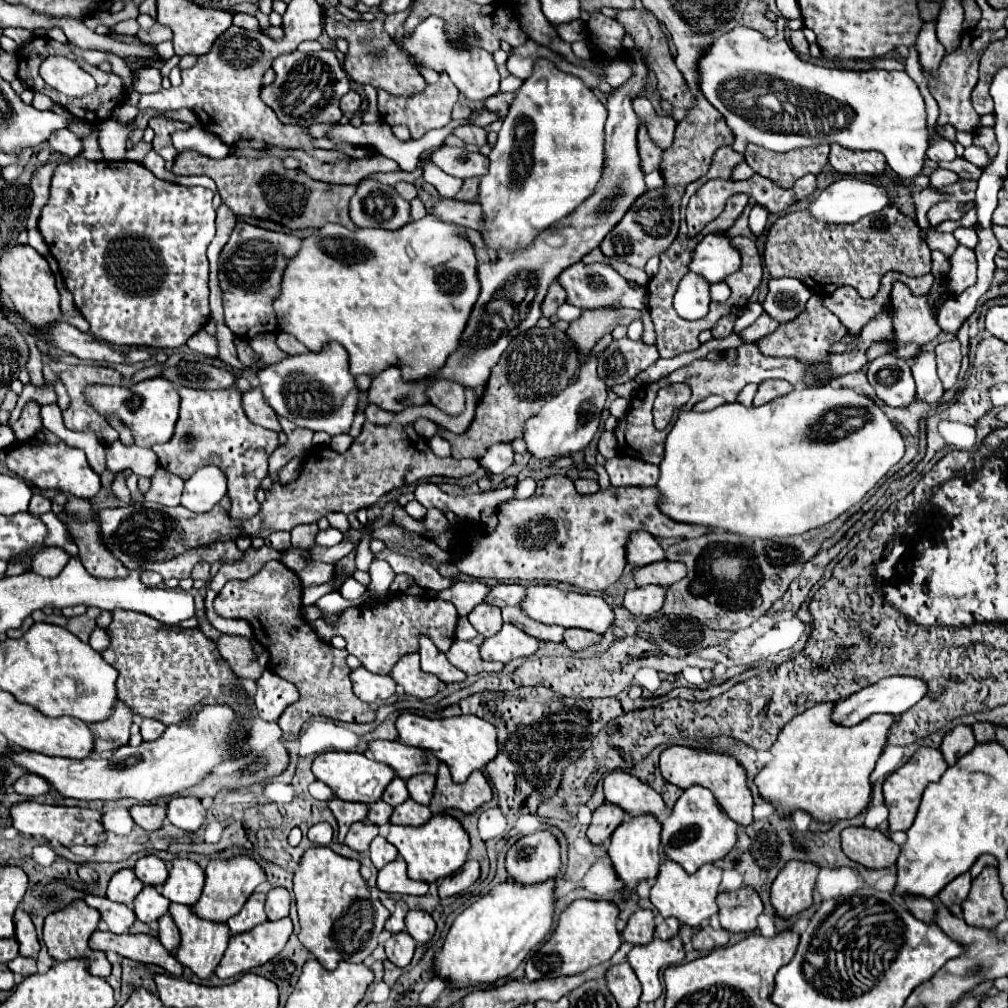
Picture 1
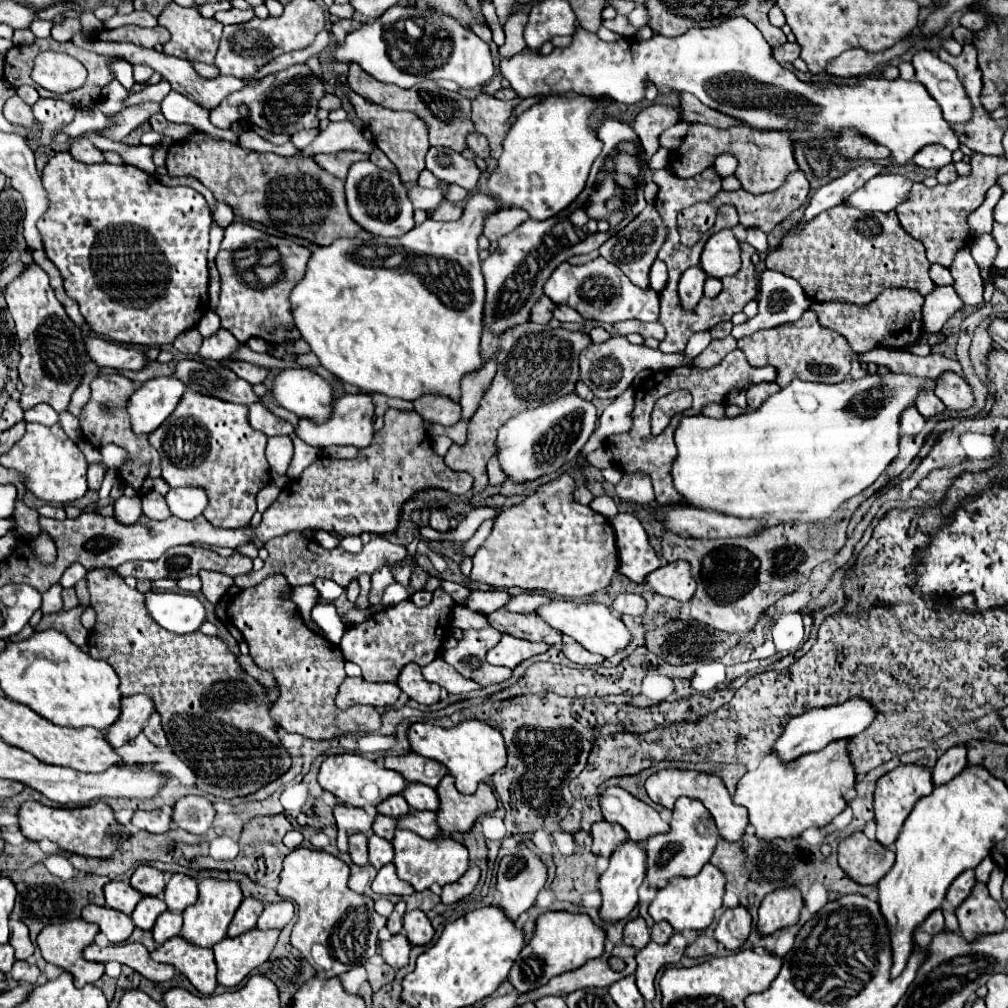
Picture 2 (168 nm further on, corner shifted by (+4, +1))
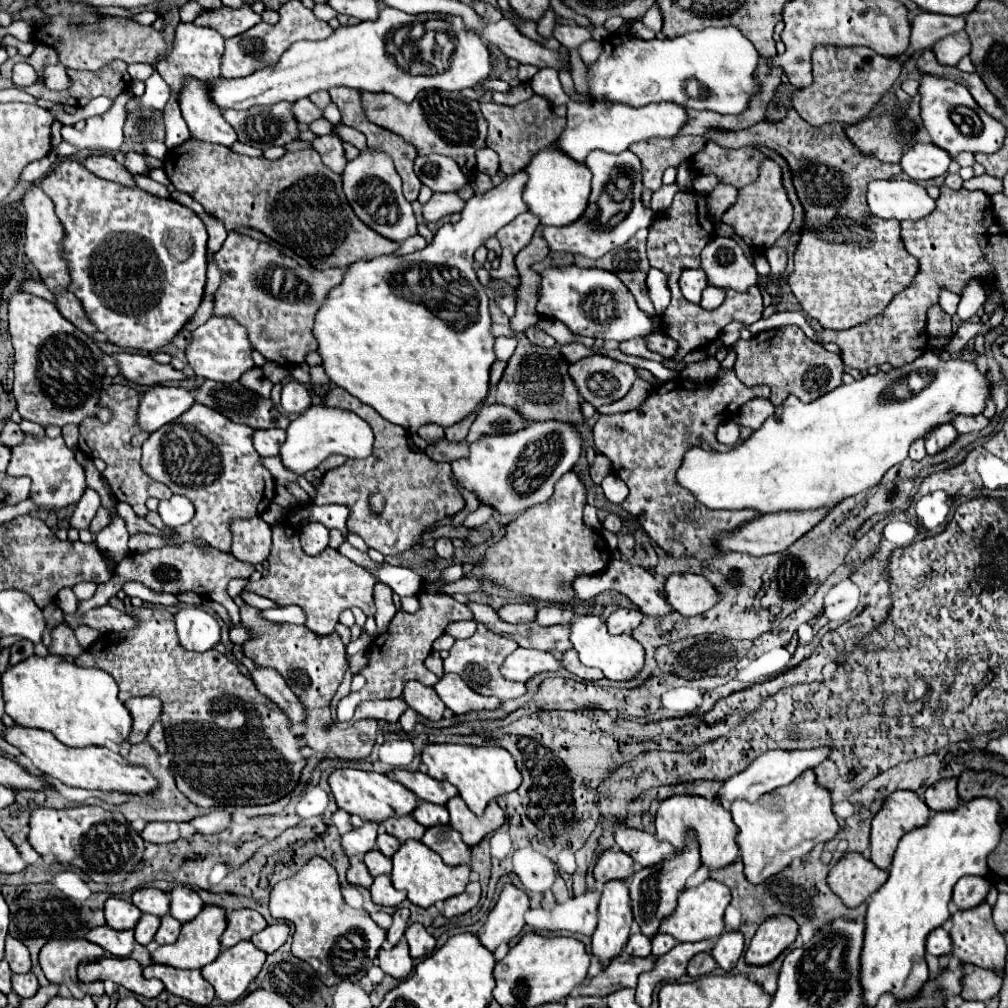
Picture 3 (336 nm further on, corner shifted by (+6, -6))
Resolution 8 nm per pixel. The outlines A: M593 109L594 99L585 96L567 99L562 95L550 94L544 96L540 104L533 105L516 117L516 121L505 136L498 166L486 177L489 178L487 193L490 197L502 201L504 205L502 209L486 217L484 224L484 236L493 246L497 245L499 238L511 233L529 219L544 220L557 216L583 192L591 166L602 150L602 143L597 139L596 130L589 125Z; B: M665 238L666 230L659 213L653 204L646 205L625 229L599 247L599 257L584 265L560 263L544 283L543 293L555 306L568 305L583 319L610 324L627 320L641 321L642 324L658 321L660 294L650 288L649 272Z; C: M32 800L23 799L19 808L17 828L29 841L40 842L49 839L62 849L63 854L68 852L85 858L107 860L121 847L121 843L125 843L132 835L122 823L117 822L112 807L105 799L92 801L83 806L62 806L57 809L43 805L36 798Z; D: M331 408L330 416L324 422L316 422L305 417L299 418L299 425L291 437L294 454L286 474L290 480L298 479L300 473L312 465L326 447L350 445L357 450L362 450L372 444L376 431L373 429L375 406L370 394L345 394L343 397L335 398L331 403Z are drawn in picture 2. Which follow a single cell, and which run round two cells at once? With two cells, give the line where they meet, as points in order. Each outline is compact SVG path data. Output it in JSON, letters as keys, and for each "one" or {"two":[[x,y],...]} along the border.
{"A":{"two":[[504,207],[517,206],[522,208],[530,218]]},"B":{"two":[[600,256],[608,262],[612,262],[638,287],[650,288]]},"C":"one","D":{"two":[[294,435],[307,444],[320,451]]}}

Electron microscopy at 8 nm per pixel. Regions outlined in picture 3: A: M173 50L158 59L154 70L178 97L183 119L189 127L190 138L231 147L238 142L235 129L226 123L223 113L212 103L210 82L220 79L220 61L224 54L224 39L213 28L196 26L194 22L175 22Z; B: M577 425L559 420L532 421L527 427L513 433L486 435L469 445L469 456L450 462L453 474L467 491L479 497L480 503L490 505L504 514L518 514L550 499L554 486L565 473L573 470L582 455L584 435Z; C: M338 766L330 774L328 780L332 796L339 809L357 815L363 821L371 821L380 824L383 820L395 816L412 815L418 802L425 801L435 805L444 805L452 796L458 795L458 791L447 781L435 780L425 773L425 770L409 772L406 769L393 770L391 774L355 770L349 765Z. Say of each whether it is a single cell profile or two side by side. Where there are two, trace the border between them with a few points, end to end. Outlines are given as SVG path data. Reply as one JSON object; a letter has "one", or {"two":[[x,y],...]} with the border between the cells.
{"A":{"two":[[209,82],[188,76],[179,87],[177,95]]},"B":"one","C":{"two":[[391,774],[405,787],[420,800]]}}

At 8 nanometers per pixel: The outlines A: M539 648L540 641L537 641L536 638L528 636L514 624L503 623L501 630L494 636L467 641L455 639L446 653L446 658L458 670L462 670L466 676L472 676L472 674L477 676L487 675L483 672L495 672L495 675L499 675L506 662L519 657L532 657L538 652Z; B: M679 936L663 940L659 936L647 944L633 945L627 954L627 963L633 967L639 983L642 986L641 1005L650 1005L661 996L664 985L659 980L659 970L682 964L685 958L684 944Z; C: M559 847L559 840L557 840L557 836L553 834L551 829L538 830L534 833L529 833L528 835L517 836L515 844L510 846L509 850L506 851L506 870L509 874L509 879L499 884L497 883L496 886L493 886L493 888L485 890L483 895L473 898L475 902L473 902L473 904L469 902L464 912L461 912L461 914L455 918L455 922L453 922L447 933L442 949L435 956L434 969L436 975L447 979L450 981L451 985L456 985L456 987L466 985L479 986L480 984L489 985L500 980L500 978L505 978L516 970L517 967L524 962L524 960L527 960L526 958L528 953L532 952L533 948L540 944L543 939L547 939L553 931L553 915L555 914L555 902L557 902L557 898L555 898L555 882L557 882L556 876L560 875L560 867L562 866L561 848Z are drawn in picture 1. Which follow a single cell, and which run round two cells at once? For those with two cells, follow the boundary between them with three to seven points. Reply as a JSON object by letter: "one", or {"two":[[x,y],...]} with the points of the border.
{"A":{"two":[[481,638],[479,654],[484,659],[500,661],[503,664]]},"B":"one","C":{"two":[[555,877],[551,876],[533,883],[521,883],[509,879]]}}

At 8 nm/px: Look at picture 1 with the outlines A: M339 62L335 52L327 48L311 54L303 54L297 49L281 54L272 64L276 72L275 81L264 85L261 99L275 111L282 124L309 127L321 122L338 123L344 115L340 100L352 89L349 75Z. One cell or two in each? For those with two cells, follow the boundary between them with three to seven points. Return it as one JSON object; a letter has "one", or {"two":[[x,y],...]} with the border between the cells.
{"A":"one"}

